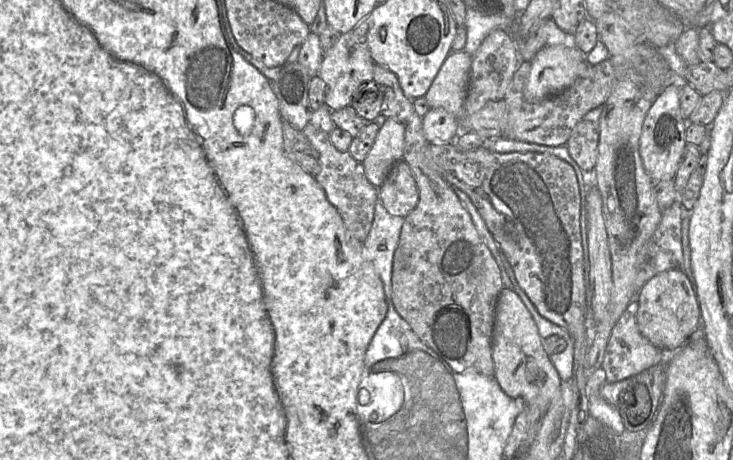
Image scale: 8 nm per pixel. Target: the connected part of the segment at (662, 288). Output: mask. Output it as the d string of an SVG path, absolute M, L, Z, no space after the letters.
M668 270L652 277L640 288L633 302L637 305L636 320L640 332L665 352L678 351L701 327L701 312L693 284L680 270Z

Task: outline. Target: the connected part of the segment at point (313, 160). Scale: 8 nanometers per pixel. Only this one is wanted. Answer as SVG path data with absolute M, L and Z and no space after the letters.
M282 121L283 142L287 154L312 176L320 171L319 155L302 131Z

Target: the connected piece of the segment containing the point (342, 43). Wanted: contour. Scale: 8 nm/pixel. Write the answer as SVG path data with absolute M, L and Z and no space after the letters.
M363 20L353 30L340 35L333 47L324 53L318 75L326 85L324 105L331 111L350 106L354 93L365 84L373 84L375 62L367 44L367 24Z

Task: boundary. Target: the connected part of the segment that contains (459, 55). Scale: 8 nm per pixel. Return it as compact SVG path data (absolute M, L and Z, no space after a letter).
M465 50L451 52L432 81L424 98L431 108L444 109L446 112L464 118L463 104L466 99L472 56Z

